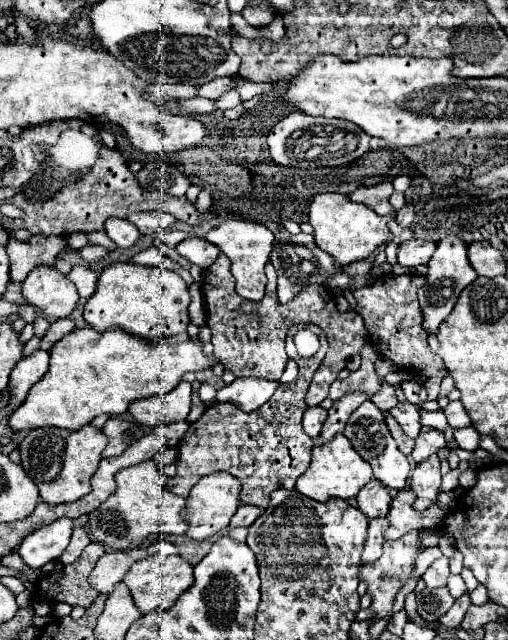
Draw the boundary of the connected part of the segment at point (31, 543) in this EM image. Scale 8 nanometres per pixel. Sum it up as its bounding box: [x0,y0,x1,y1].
[18,517,74,569]

